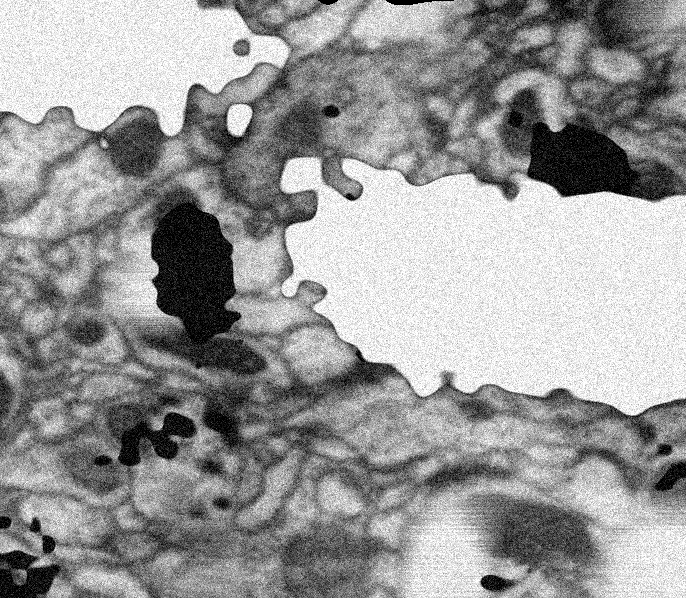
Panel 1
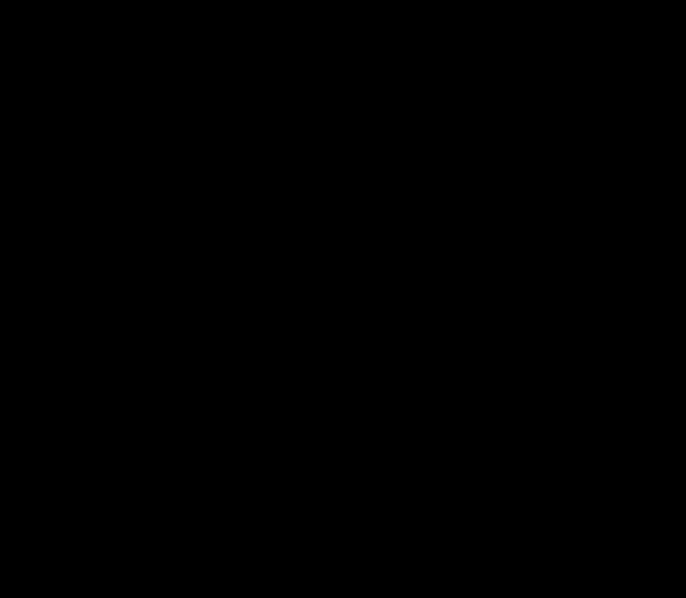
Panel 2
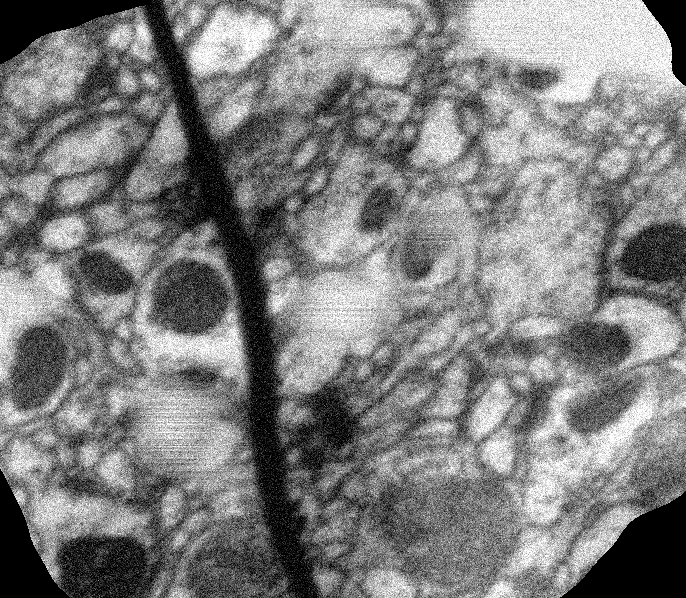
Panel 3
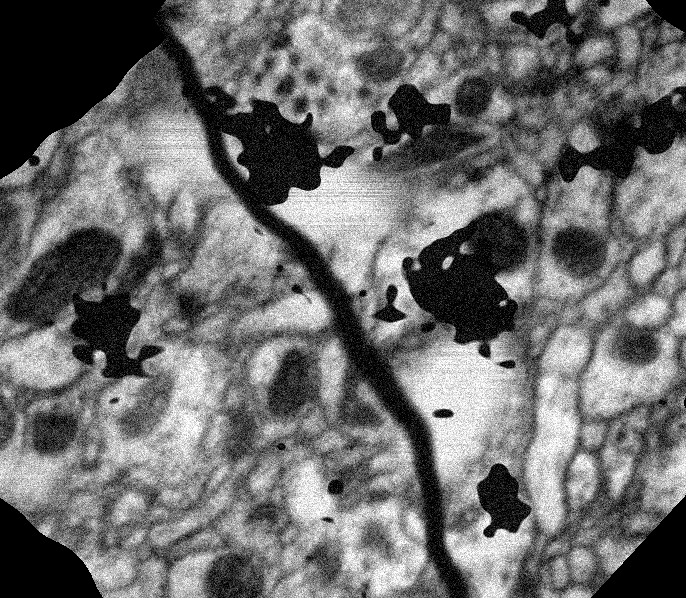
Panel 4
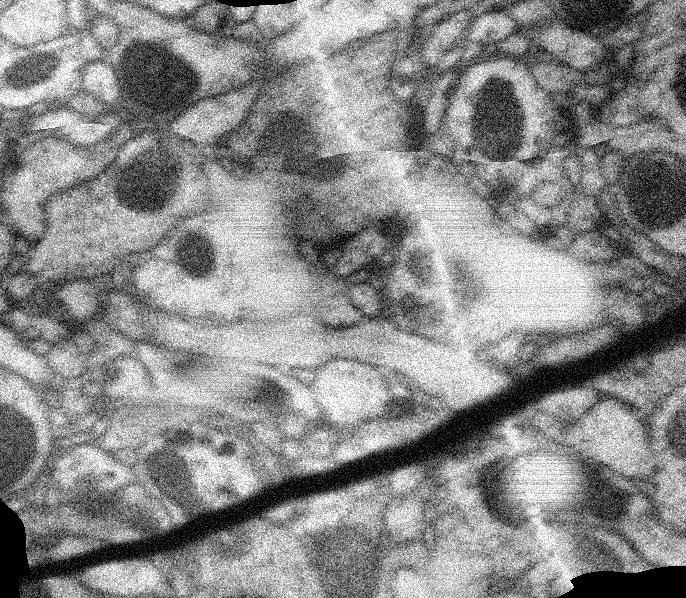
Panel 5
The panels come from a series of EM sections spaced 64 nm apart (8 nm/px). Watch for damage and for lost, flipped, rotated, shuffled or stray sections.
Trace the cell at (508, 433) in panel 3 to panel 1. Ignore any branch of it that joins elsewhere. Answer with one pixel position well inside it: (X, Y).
(389, 528)

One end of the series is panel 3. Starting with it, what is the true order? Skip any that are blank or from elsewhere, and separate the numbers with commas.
3, 4, 1, 5

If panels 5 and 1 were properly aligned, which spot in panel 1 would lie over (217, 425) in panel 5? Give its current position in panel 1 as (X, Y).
(185, 388)

